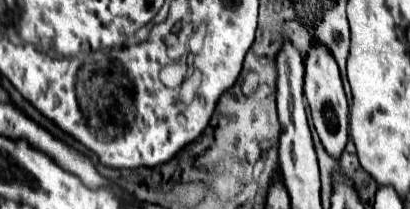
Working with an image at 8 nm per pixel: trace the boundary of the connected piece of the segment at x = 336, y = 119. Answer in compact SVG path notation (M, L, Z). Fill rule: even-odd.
M313 41L311 49L305 57L305 67L307 67L307 71L305 71L305 97L311 107L315 129L321 137L325 151L331 157L339 159L345 145L347 145L347 133L349 133L349 105L347 105L345 91L341 85L339 67L337 67L329 47L323 47L319 41Z

